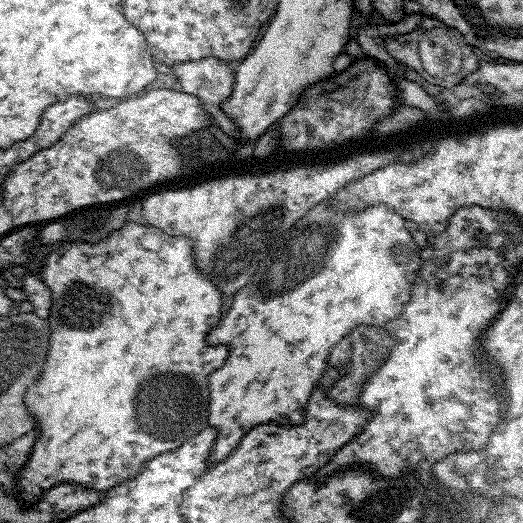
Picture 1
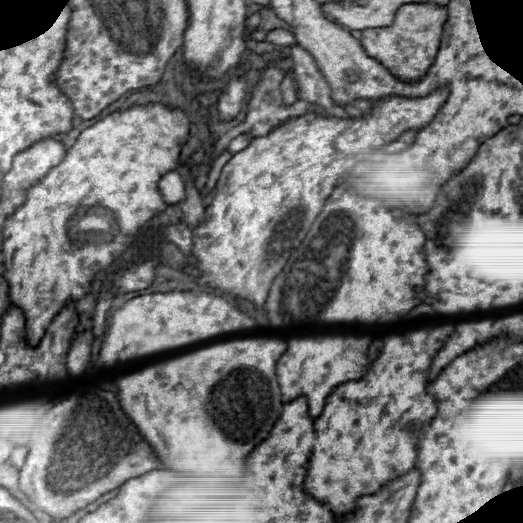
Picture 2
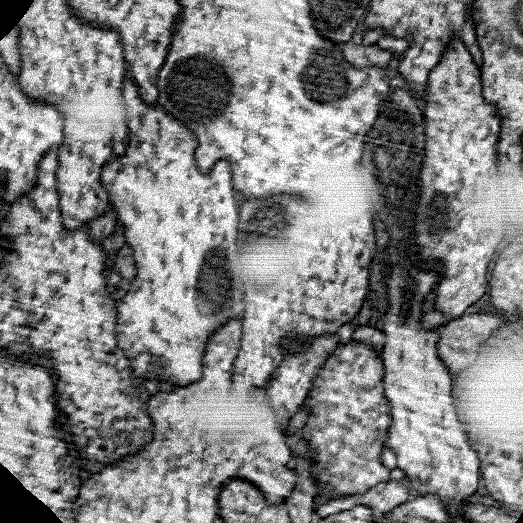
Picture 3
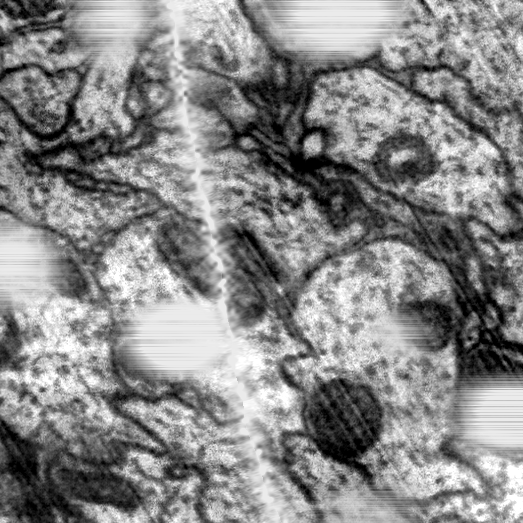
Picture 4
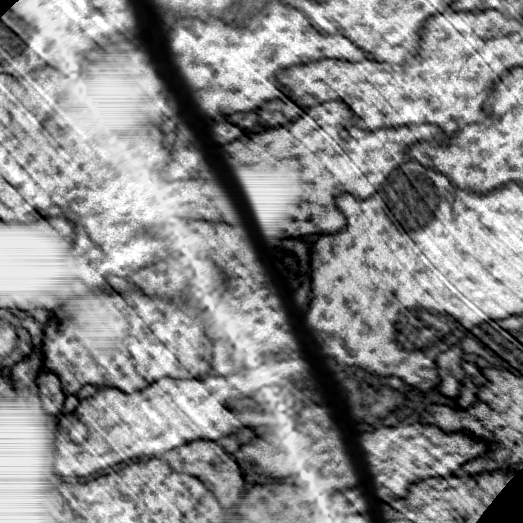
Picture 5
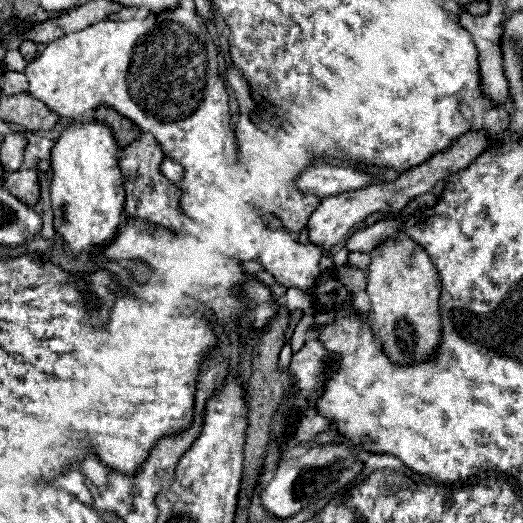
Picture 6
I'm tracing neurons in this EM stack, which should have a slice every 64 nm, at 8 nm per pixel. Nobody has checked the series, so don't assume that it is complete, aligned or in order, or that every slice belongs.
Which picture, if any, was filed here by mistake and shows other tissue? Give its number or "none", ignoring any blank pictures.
6

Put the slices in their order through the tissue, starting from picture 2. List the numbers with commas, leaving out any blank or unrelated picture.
2, 4, 1, 3, 5

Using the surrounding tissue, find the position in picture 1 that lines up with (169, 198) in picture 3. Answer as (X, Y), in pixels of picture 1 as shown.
(267, 360)

